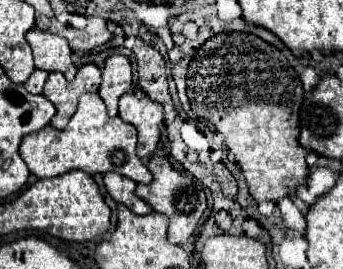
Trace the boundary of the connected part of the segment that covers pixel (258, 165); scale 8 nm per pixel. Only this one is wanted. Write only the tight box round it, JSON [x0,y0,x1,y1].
[187,32,309,202]

